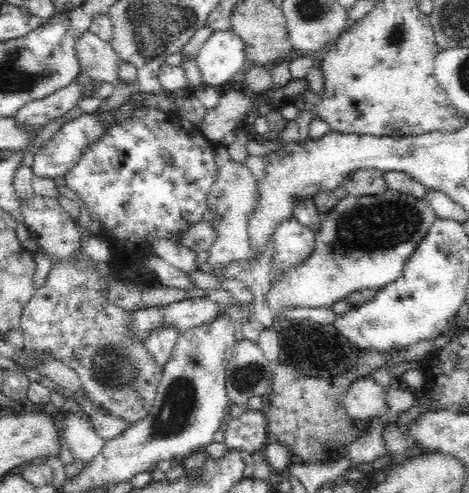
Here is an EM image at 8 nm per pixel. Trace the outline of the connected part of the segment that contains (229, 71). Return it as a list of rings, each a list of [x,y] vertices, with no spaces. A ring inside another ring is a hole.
[[[214,31],[196,58],[204,84],[222,90],[238,82],[245,61],[244,42],[231,31]]]

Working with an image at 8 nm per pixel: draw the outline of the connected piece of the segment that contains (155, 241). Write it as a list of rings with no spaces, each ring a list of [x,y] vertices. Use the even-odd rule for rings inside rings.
[[[152,238],[150,243],[152,243],[152,249],[155,250],[155,254],[158,257],[164,259],[172,266],[176,266],[182,272],[190,274],[194,270],[203,269],[198,267],[197,254],[190,248],[180,244],[180,242],[164,240],[163,238]]]

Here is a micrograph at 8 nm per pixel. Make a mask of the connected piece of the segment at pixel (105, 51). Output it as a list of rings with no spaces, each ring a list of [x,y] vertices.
[[[86,31],[76,40],[76,55],[81,71],[91,79],[99,83],[117,83],[121,60],[109,42]]]

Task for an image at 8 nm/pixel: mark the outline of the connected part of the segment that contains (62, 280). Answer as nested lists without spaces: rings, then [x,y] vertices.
[[[81,250],[78,261],[52,265],[44,285],[35,289],[34,296],[24,306],[18,328],[23,332],[24,348],[52,353],[54,358],[78,373],[88,400],[104,407],[110,414],[126,420],[126,423],[134,424],[146,418],[148,410],[152,408],[163,368],[158,366],[145,344],[133,338],[133,334],[129,332],[129,320],[133,311],[122,310],[107,301],[109,280],[95,269],[95,264]]]

